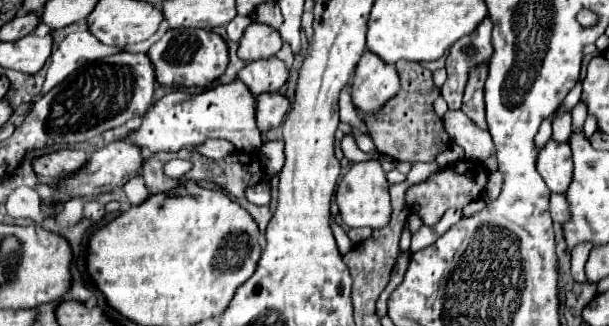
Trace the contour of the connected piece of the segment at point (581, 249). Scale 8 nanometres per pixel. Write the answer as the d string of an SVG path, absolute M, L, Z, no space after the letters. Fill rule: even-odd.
M580 243L572 249L572 277L574 281L582 283L586 281L586 275L584 275L584 265L588 261L588 253L592 249L592 243Z

